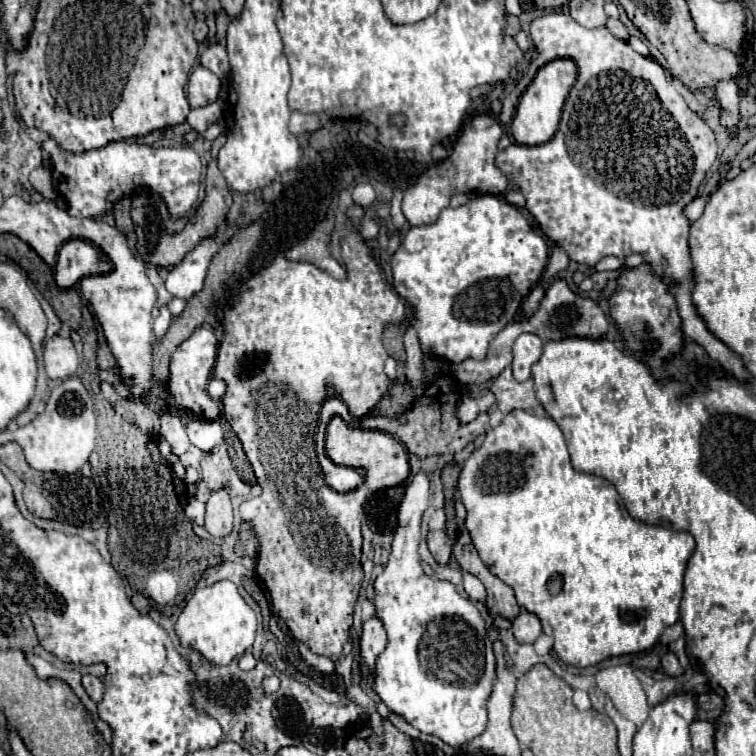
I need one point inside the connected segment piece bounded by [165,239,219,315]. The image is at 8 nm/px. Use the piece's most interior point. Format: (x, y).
(186, 278)

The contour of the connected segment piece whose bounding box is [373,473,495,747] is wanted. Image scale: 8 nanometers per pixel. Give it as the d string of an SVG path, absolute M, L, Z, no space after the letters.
M417 473L409 479L405 495L397 509L397 529L393 535L393 549L385 571L375 581L375 609L377 617L387 629L389 643L385 651L375 661L375 693L379 699L413 727L427 735L443 739L447 745L459 747L469 739L481 735L487 727L487 701L495 681L495 655L491 649L491 639L485 629L477 607L455 591L449 581L439 581L423 573L419 563L419 523L421 515L429 505L429 477Z

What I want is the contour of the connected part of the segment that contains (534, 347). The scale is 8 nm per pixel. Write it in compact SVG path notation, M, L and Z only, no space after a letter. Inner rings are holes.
M523 333L513 343L513 377L515 381L527 381L531 377L531 365L541 357L543 341L533 333Z

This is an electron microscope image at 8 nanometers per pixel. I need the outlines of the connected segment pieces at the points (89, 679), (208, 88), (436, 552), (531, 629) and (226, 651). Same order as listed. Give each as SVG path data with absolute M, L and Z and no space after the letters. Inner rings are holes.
M83 675L83 687L85 687L87 695L89 695L95 703L101 701L105 687L103 687L103 683L101 683L99 677L95 677L95 675Z
M201 65L195 67L193 73L189 75L189 83L187 83L187 101L189 101L191 109L213 103L217 99L219 87L221 87L221 81L213 71L209 71Z
M429 531L427 547L439 565L447 565L453 553L453 541L445 535L445 531Z
M521 611L513 621L513 635L519 643L533 643L541 635L541 621L529 611Z
M219 581L215 585L195 589L175 623L175 633L181 645L195 649L209 663L217 665L229 665L235 657L243 655L255 641L255 629L255 611L243 601L233 581Z

